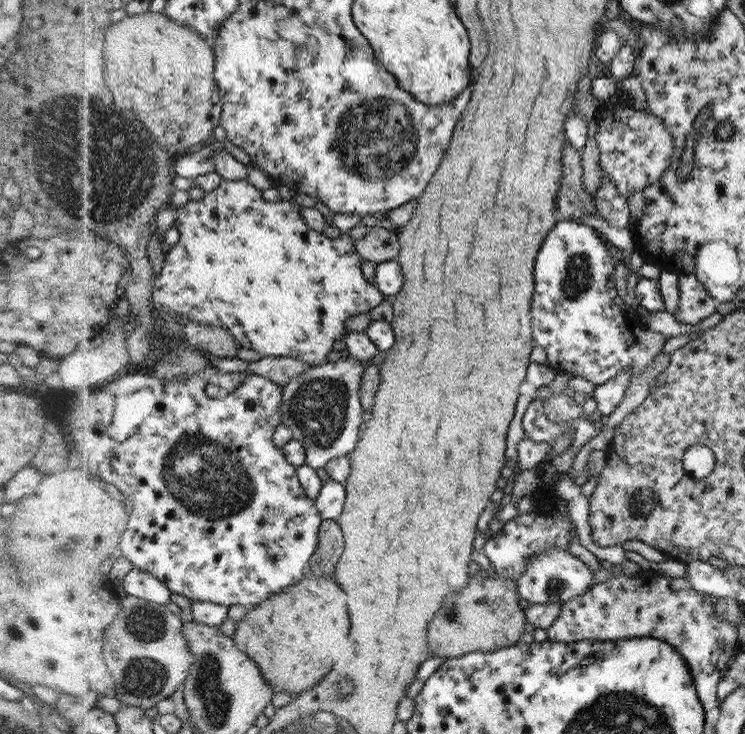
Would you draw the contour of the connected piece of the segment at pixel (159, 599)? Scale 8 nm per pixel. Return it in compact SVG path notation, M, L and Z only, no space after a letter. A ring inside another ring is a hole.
M135 568L121 583L123 593L131 594L158 604L172 600L172 589L157 576Z

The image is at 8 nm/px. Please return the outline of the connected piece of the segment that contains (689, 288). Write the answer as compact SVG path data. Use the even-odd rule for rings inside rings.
M683 272L679 279L679 308L673 313L678 322L698 324L716 312L718 303L695 274Z

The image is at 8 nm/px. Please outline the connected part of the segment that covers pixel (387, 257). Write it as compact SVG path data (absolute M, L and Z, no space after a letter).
M379 226L369 227L368 230L362 238L354 241L354 248L358 256L374 264L396 260L399 254L397 232Z

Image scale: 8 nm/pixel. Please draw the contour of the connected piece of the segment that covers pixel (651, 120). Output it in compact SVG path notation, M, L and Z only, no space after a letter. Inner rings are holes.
M602 110L601 121L595 133L595 139L598 150L600 150L600 169L602 169L602 171L606 173L606 177L616 185L616 189L618 189L618 193L620 193L622 197L630 198L630 195L644 192L644 189L650 187L650 185L658 183L660 177L664 176L664 172L667 171L672 162L675 144L673 143L673 134L664 126L663 120L653 115L652 111L648 112L648 110L646 110L646 116L642 116L642 112L638 110L638 132L634 130L634 126L636 126L634 112L632 112L632 118L628 118L628 122L624 122L624 120L626 120L626 118L622 118L622 122L620 122L618 116L616 116L616 126L614 126L612 122L608 122L608 120L604 118ZM618 126L632 126L632 128L628 128L628 132L618 132Z

